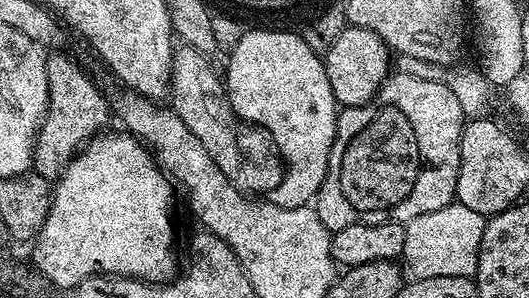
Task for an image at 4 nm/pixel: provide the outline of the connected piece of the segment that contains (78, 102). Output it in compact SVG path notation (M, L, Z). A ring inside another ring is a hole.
M63 55L47 59L47 88L47 114L35 137L33 171L48 181L54 181L63 174L67 164L87 140L94 139L108 126L109 99L99 92L98 85L73 60Z

